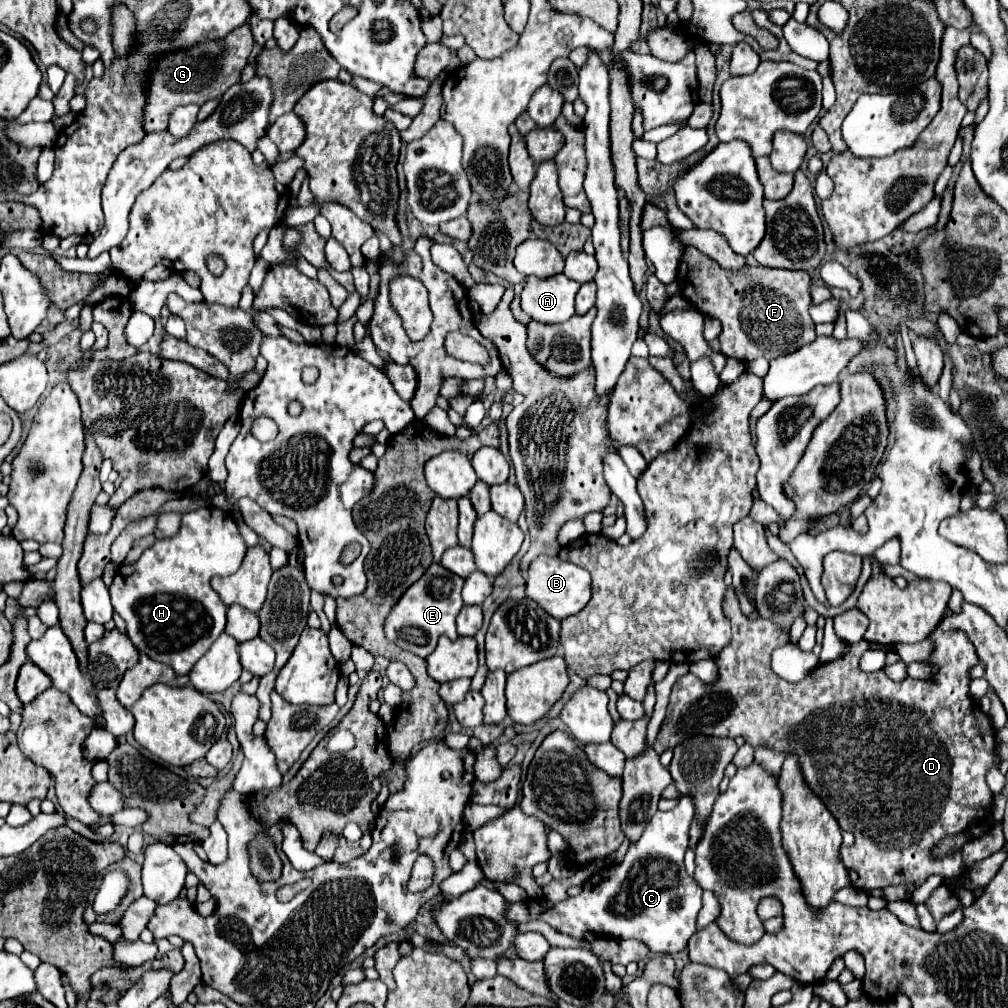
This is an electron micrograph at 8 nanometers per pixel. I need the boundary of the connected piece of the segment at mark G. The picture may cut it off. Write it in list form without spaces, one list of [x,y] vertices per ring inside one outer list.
[[[244,24],[226,36],[224,40],[198,44],[188,52],[172,52],[152,66],[150,84],[148,84],[148,104],[144,108],[144,128],[146,132],[164,132],[168,128],[168,118],[176,106],[198,104],[202,106],[210,98],[222,96],[232,84],[240,80],[244,66],[248,64],[248,56],[252,52],[254,38],[250,26]]]

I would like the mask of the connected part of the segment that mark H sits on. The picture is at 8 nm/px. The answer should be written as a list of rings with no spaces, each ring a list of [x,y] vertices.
[[[208,506],[184,514],[180,530],[174,536],[156,540],[148,550],[142,552],[142,556],[134,564],[120,566],[118,574],[114,576],[114,582],[110,584],[110,596],[114,610],[126,622],[128,638],[138,648],[138,652],[144,652],[156,662],[172,666],[178,676],[188,674],[192,666],[214,644],[214,640],[224,632],[226,626],[226,606],[220,600],[220,596],[212,590],[210,580],[212,576],[234,574],[240,568],[246,550],[248,546],[242,540],[232,514]]]

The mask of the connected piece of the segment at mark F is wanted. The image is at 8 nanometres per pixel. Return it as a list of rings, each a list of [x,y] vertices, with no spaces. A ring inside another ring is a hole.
[[[686,246],[678,270],[680,274],[676,276],[676,282],[680,284],[680,294],[698,312],[722,322],[722,334],[718,340],[724,356],[742,362],[750,362],[758,356],[772,360],[784,352],[794,352],[816,338],[814,322],[808,316],[812,302],[812,280],[808,272],[764,266],[748,266],[746,270],[730,272],[722,270],[712,258],[704,256],[694,246]]]

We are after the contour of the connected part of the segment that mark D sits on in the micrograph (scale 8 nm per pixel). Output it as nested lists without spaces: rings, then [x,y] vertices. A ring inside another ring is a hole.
[[[728,590],[728,596],[726,596],[726,602],[724,602],[724,612],[726,616],[730,618],[732,622],[732,640],[730,644],[716,656],[716,664],[718,664],[718,680],[712,682],[712,684],[704,684],[700,678],[696,678],[694,674],[684,674],[676,680],[674,688],[672,688],[672,694],[670,694],[670,704],[668,704],[668,716],[664,718],[662,726],[660,726],[660,732],[656,736],[656,742],[654,742],[654,750],[658,754],[662,754],[666,748],[674,748],[678,744],[682,744],[684,740],[688,740],[690,736],[696,736],[696,734],[706,734],[706,736],[728,736],[728,738],[738,738],[742,736],[750,746],[758,748],[758,746],[766,746],[766,748],[784,748],[784,752],[796,752],[798,754],[798,760],[800,760],[800,766],[802,766],[802,772],[804,772],[804,778],[808,782],[808,786],[820,796],[820,800],[828,806],[830,812],[834,812],[838,824],[842,830],[850,830],[854,834],[854,846],[846,848],[842,846],[840,848],[840,862],[844,864],[844,868],[848,870],[848,876],[850,876],[850,884],[862,892],[872,892],[876,888],[886,888],[886,886],[896,886],[896,884],[904,884],[904,882],[914,882],[914,884],[922,884],[928,876],[932,874],[938,874],[946,880],[950,878],[958,878],[962,872],[964,872],[964,862],[962,862],[962,856],[960,854],[954,854],[954,856],[948,856],[944,858],[942,862],[936,862],[932,860],[930,856],[930,850],[932,846],[942,840],[944,836],[948,834],[960,834],[964,832],[974,820],[976,822],[984,822],[988,816],[990,816],[990,810],[992,810],[992,792],[986,784],[986,774],[988,770],[994,766],[994,750],[996,750],[996,730],[992,726],[992,720],[988,718],[988,714],[982,714],[980,706],[968,698],[968,682],[970,682],[970,674],[968,670],[978,664],[976,660],[976,650],[972,648],[970,640],[964,636],[964,632],[956,632],[956,630],[942,630],[940,626],[928,636],[932,642],[934,642],[934,652],[924,660],[928,664],[936,664],[936,674],[928,680],[914,680],[914,678],[906,678],[902,682],[892,682],[888,680],[888,676],[882,674],[882,670],[874,672],[874,674],[866,674],[860,670],[858,666],[858,644],[854,644],[850,650],[848,650],[848,656],[844,658],[838,658],[834,662],[828,662],[828,664],[820,664],[810,676],[806,676],[806,680],[798,682],[798,684],[792,684],[792,682],[786,682],[782,678],[778,678],[772,668],[770,668],[770,652],[777,648],[779,645],[784,645],[789,642],[789,635],[782,630],[782,626],[778,624],[772,624],[770,620],[756,620],[756,622],[750,622],[742,612],[740,612],[740,606],[738,606],[738,598],[732,590]]]

